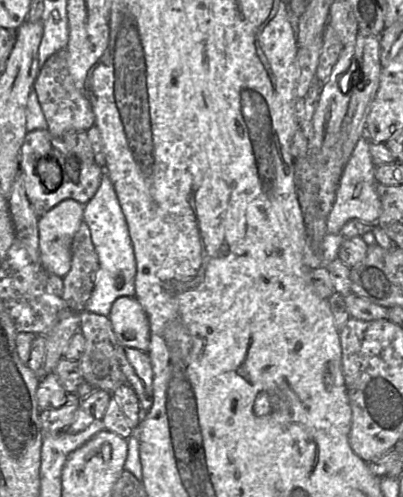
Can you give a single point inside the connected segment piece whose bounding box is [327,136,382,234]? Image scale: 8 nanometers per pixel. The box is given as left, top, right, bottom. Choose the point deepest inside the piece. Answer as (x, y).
(356, 197)

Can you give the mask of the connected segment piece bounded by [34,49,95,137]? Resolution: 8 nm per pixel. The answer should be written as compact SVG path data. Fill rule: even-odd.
M66 49L54 53L44 64L35 81L34 90L38 95L48 131L55 137L63 137L68 131L88 131L95 126L95 115L90 102L76 87L69 73Z

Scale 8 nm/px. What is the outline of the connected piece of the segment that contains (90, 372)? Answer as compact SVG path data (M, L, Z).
M84 310L80 313L80 319L80 331L84 335L86 344L82 357L77 361L84 382L78 387L75 394L81 400L91 394L94 389L104 390L113 395L118 387L121 385L128 385L118 359L118 350L122 345L118 342L111 321L107 316L98 315Z

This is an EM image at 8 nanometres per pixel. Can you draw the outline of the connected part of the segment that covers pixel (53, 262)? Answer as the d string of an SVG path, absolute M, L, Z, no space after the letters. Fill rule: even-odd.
M67 199L39 218L40 261L48 274L64 278L71 269L71 246L83 221L84 205Z

